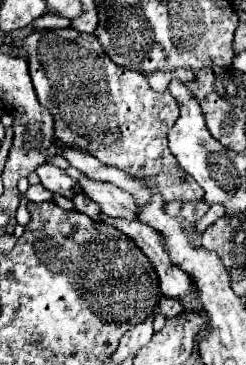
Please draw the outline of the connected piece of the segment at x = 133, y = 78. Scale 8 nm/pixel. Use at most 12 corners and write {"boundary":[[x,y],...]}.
{"boundary":[[93,34],[23,38],[55,138],[201,200],[173,160],[169,92]]}

